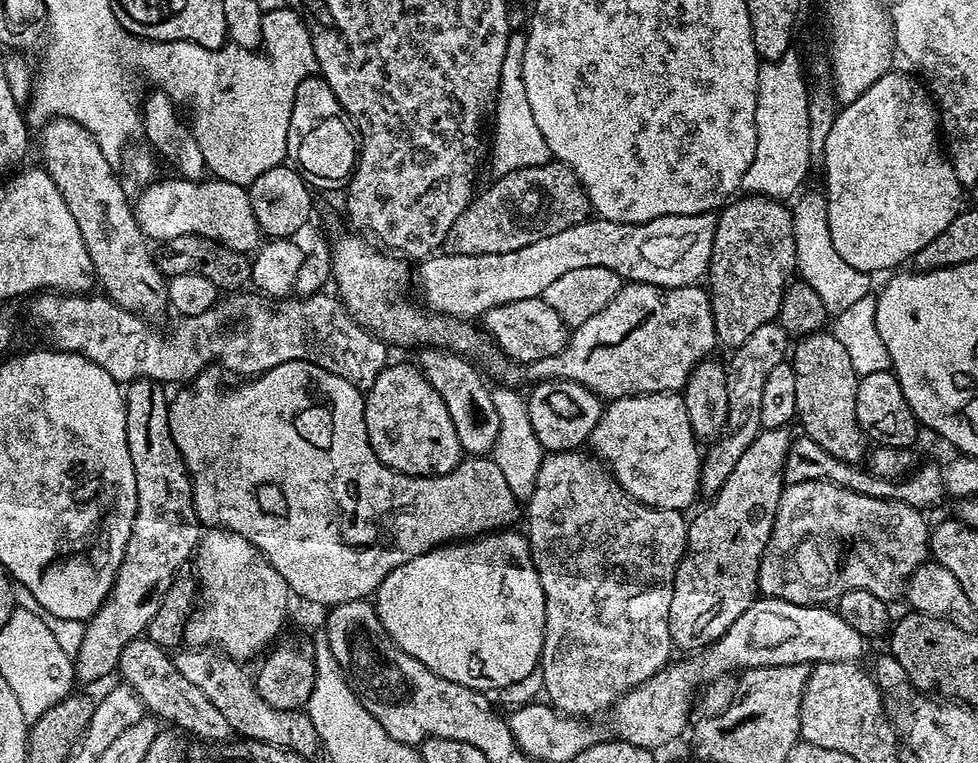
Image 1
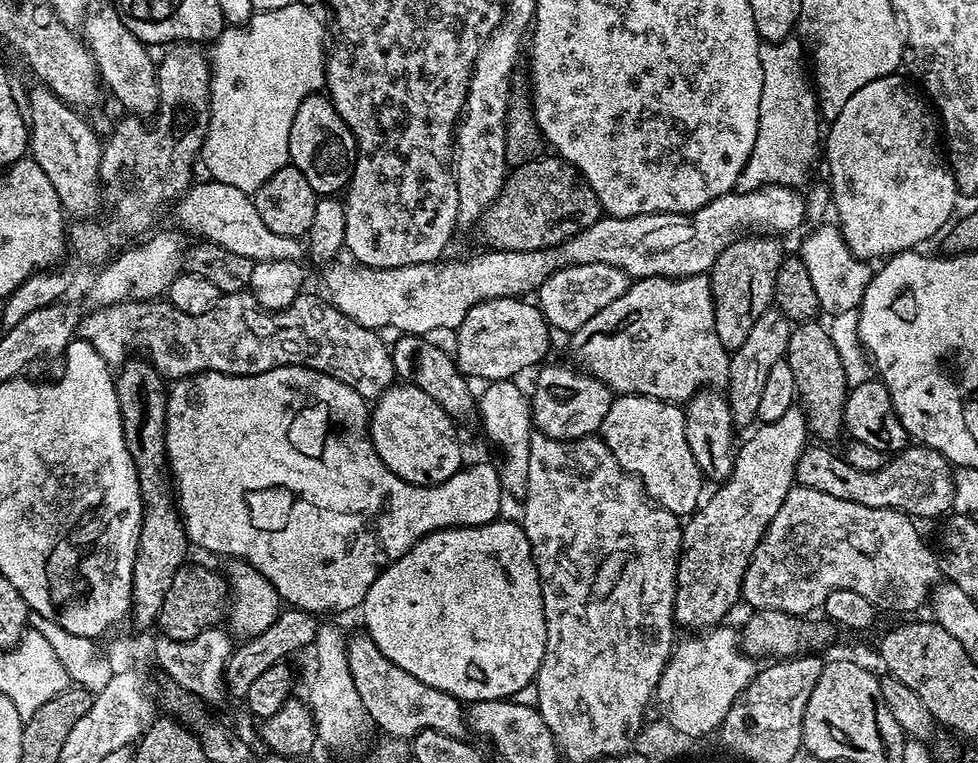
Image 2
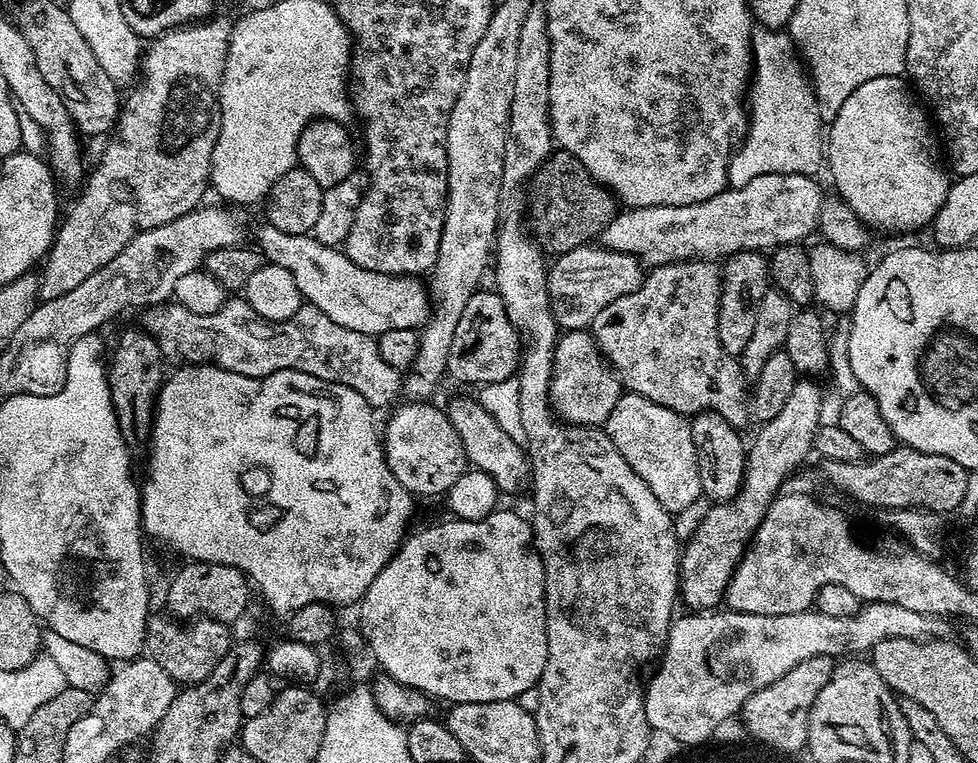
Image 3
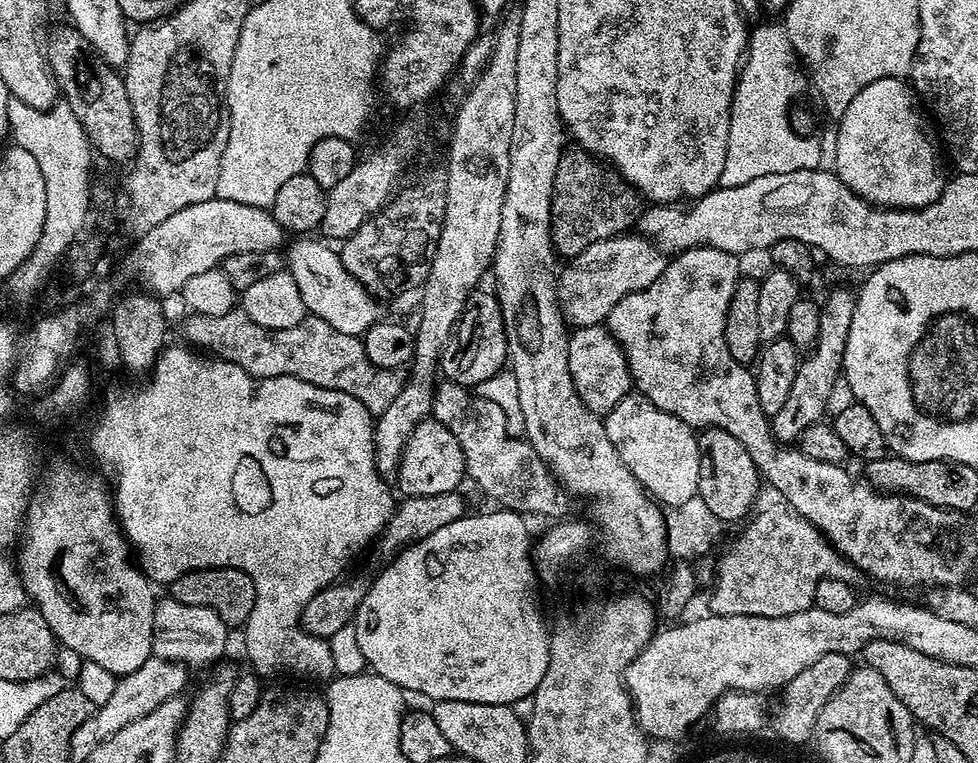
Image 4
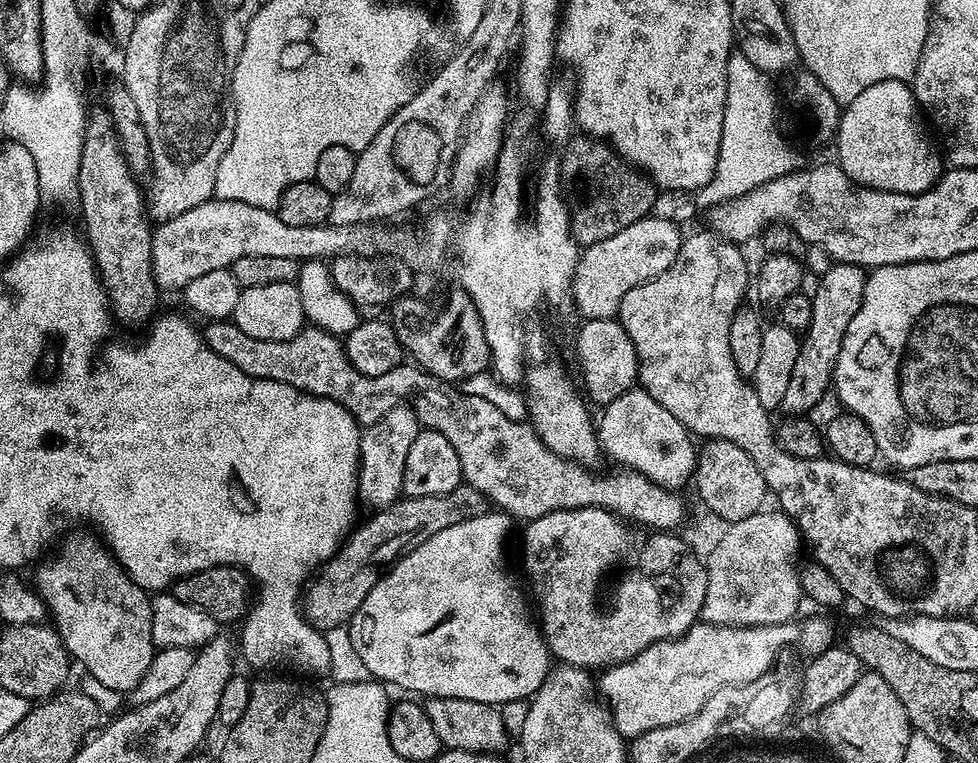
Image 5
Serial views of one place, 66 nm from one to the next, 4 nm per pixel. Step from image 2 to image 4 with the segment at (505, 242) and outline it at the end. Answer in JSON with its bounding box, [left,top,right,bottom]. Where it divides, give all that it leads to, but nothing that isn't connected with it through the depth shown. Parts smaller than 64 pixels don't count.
[552,146,646,257]

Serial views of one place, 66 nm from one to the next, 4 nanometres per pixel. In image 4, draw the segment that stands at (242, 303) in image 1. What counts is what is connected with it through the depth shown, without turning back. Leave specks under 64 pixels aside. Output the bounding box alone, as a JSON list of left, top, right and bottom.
[180,310,406,414]

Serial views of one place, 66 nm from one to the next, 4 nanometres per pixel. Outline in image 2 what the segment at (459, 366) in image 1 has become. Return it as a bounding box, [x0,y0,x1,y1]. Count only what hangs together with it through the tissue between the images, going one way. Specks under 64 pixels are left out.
[390,334,478,422]

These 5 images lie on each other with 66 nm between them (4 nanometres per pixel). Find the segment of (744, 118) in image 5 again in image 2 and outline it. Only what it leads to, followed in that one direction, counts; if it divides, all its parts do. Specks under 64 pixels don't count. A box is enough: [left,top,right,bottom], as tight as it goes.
[735,35,822,192]

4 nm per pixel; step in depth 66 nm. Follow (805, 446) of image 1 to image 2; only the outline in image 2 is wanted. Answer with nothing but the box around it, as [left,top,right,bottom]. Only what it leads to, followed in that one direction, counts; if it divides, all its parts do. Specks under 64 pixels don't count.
[796,442,954,521]

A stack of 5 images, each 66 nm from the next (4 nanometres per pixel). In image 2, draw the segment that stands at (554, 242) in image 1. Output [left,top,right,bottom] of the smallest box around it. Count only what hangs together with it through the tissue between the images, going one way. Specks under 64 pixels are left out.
[324,184,804,336]

